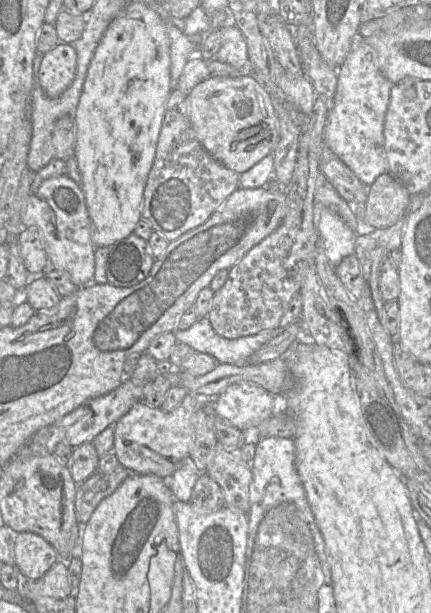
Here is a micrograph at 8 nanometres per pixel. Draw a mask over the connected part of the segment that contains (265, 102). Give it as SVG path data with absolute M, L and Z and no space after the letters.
M208 77L191 90L186 99L196 139L214 159L238 175L276 148L279 141L277 114L272 99L255 78Z

